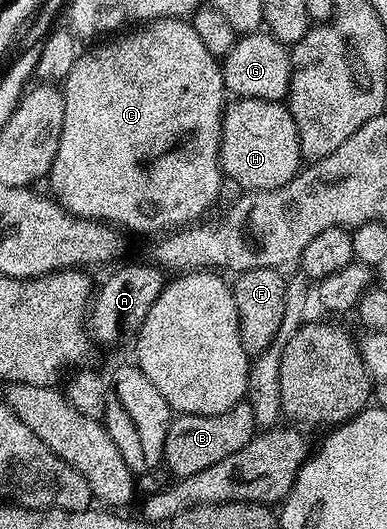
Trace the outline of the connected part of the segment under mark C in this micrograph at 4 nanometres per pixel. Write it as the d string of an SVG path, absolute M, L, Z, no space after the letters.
M158 18L155 22L139 25L118 37L91 45L94 47L87 54L86 51L79 53L64 79L64 124L63 131L60 132L59 148L48 175L51 190L49 193L68 214L74 214L77 218L91 218L93 222L104 222L126 232L131 230L134 234L157 235L171 228L197 223L203 217L201 214L217 200L218 193L222 190L222 182L224 183L218 153L222 143L222 111L228 105L228 91L222 79L219 59L214 58L208 48L204 48L200 36L196 36L196 28L181 18Z

